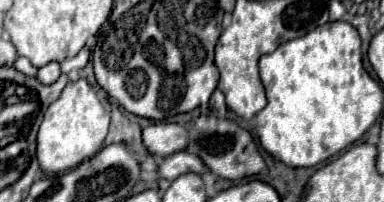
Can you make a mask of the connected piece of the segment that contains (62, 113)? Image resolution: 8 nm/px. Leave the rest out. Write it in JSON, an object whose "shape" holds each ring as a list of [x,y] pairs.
{"shape":[[[84,78],[68,82],[60,98],[48,106],[38,130],[36,156],[40,168],[50,174],[76,168],[76,164],[88,160],[88,156],[94,156],[102,148],[102,142],[108,134],[108,126],[110,126],[110,112],[106,112],[94,88]]]}

